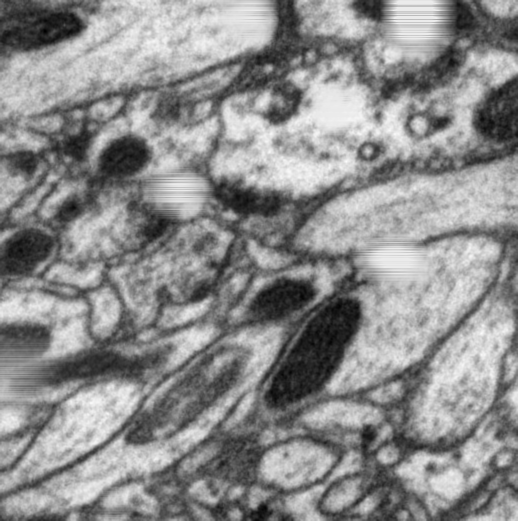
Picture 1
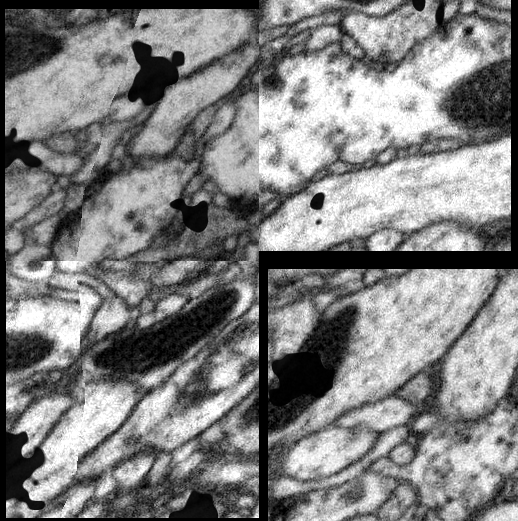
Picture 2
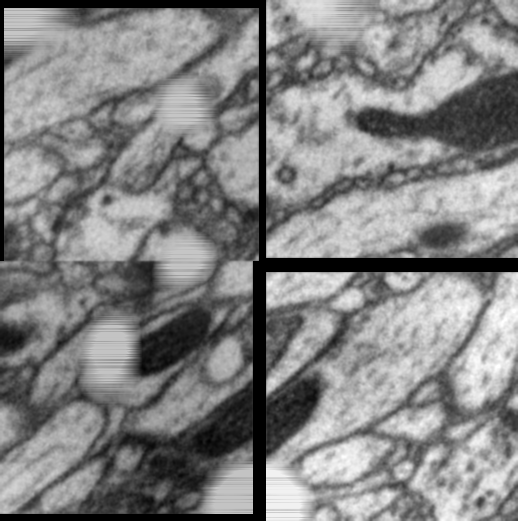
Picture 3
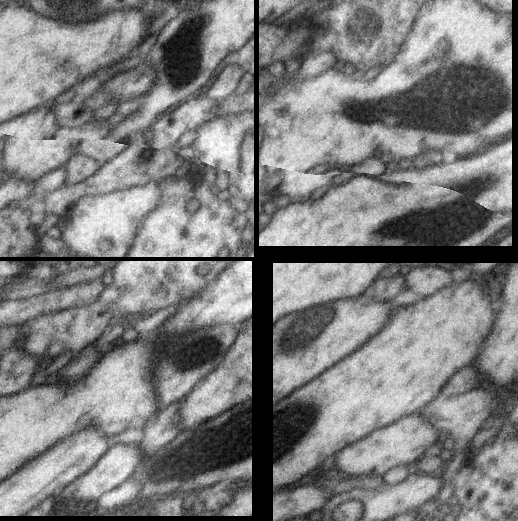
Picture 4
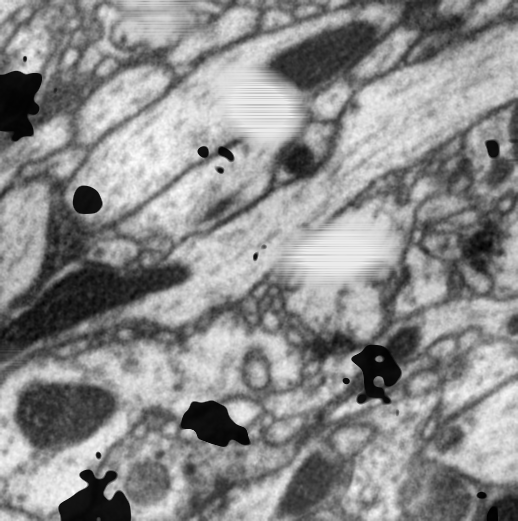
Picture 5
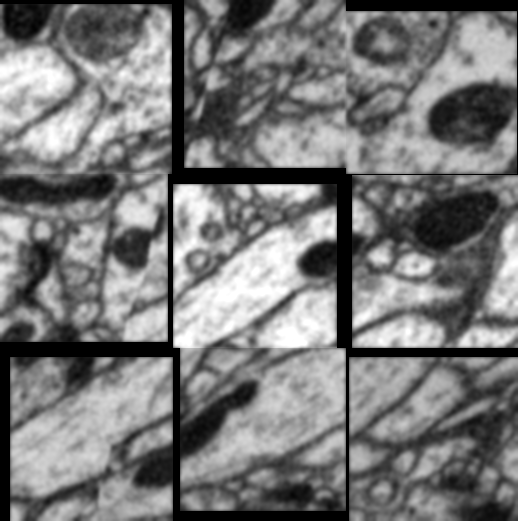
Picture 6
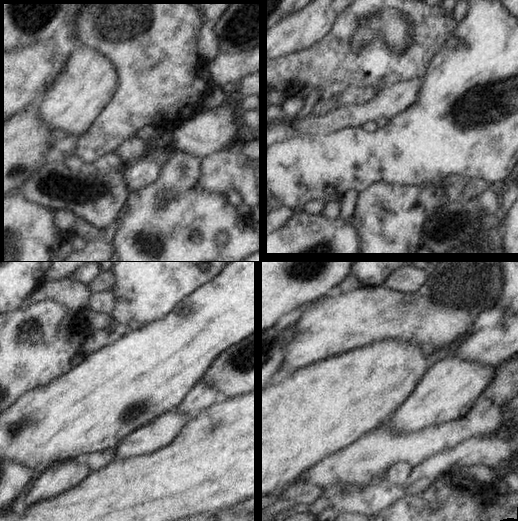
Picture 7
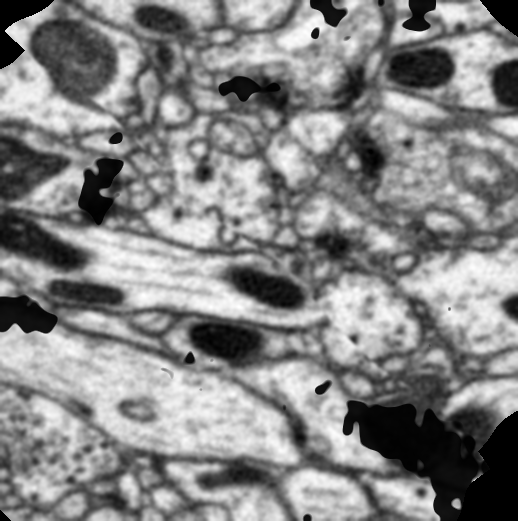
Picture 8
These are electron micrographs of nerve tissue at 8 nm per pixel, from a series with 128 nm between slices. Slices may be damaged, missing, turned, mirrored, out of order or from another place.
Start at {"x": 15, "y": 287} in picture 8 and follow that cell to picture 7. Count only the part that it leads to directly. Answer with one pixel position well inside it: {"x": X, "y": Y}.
{"x": 55, "y": 479}

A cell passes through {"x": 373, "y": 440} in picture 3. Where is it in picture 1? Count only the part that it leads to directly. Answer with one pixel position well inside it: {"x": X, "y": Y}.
{"x": 298, "y": 463}

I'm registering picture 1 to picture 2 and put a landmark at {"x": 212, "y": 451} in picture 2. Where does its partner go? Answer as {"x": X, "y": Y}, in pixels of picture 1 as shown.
{"x": 205, "y": 464}

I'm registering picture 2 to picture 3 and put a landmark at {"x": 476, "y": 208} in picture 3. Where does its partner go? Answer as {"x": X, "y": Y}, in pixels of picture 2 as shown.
{"x": 464, "y": 192}

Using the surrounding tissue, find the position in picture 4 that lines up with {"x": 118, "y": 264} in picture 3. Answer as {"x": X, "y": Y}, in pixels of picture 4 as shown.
{"x": 130, "y": 269}

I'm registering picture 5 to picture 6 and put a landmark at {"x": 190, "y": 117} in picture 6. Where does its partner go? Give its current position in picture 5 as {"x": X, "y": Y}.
{"x": 345, "y": 406}

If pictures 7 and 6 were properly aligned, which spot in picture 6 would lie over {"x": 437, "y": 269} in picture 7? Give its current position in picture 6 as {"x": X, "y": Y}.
{"x": 443, "y": 255}

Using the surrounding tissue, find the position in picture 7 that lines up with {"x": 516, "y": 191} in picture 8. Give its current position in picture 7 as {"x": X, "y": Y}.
{"x": 412, "y": 22}

